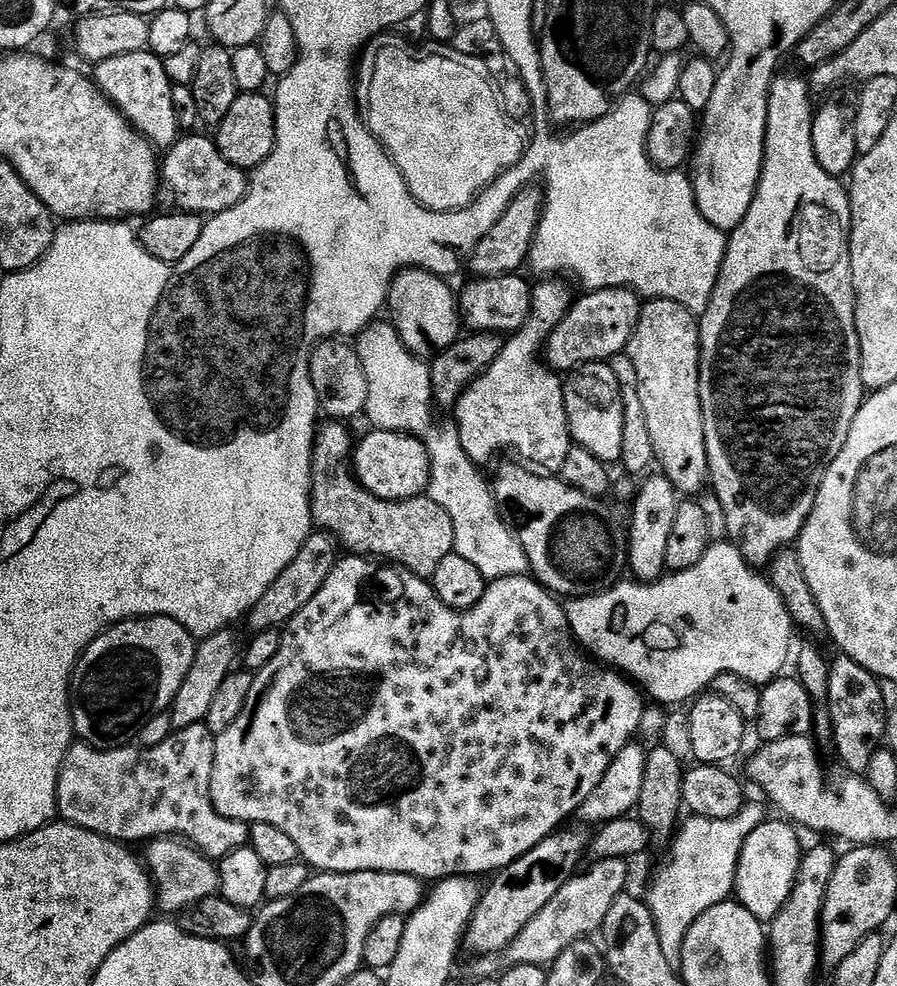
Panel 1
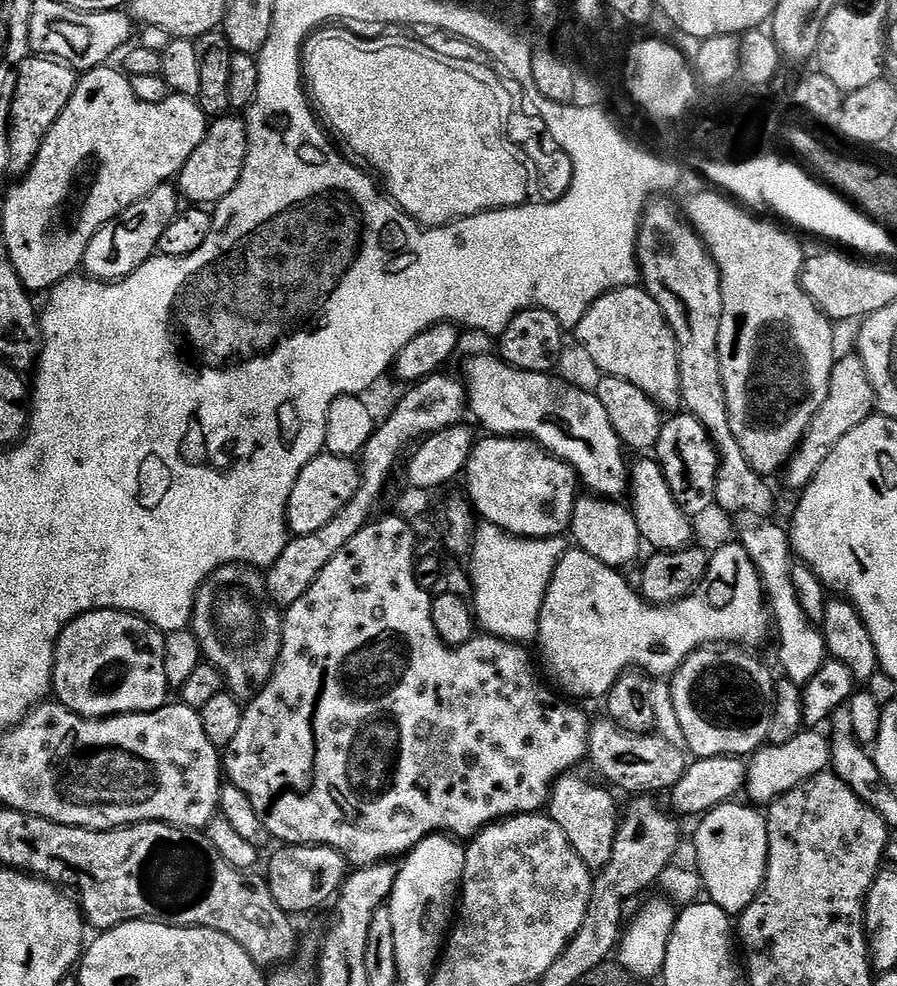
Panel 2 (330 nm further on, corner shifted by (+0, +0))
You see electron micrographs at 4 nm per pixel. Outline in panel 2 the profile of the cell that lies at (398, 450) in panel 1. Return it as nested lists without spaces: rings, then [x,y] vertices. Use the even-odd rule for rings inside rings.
[[[321,454],[298,474],[298,482],[294,482],[294,490],[287,493],[288,510],[287,531],[292,536],[314,534],[314,530],[322,530],[330,518],[334,518],[354,498],[360,488],[360,469],[351,459],[331,454]]]

